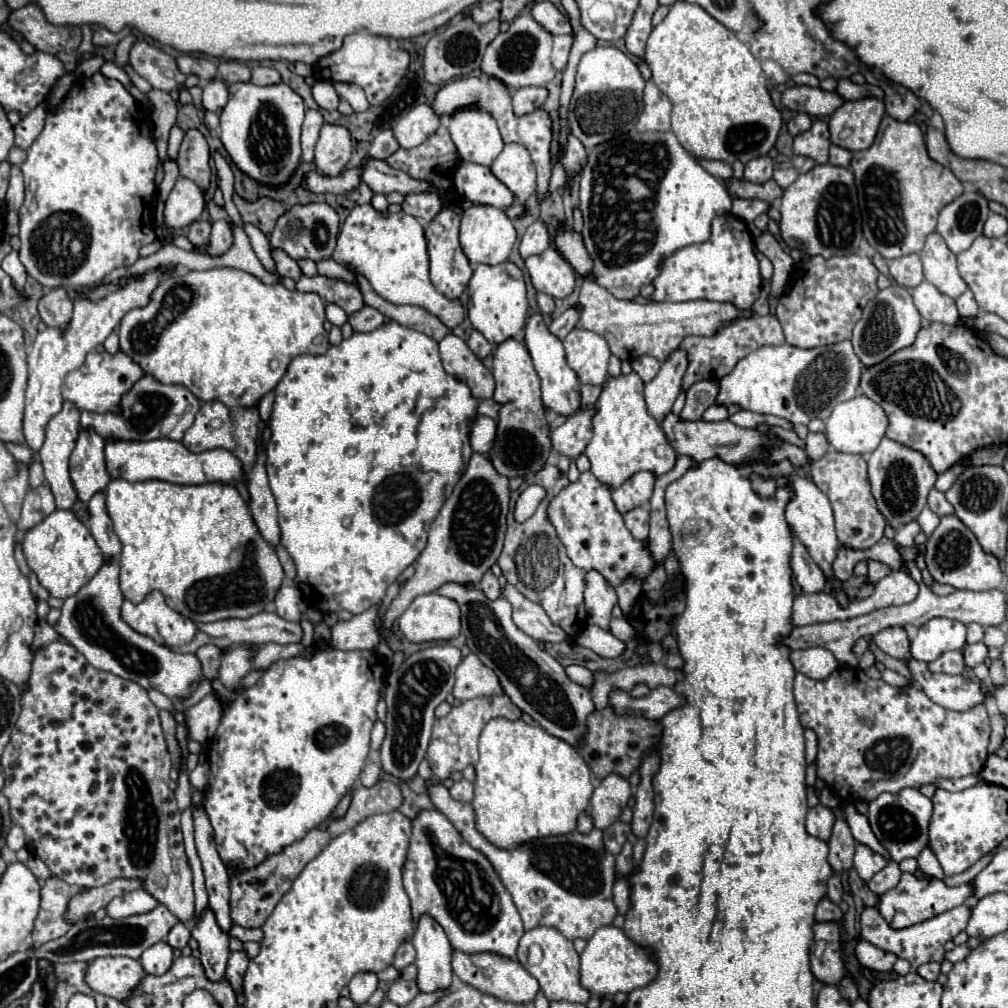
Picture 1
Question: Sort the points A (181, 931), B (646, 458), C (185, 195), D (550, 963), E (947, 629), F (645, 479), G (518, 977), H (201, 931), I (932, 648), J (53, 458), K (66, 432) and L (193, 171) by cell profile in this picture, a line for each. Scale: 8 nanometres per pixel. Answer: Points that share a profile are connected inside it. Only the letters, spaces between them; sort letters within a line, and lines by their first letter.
A
B
C
D
E I
F
G
H
J K
L

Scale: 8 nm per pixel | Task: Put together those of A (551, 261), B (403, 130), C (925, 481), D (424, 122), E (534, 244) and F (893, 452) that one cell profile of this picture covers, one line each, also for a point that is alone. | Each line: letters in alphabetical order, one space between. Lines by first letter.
A
B D
C F
E

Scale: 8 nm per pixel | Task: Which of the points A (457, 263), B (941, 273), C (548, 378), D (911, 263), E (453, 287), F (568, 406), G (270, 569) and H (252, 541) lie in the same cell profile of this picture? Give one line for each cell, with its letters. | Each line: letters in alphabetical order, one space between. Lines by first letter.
A E
B
C F
D
G H

